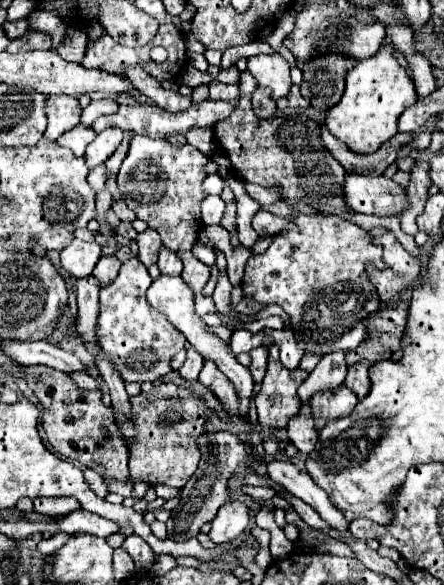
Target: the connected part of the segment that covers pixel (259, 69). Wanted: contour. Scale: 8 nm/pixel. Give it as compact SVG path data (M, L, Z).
M258 54L248 58L248 70L258 80L260 86L272 88L272 98L278 100L288 94L290 82L290 64L278 54Z

